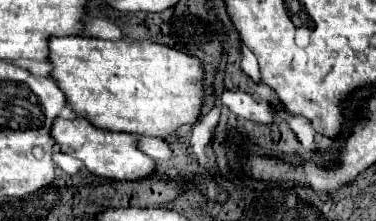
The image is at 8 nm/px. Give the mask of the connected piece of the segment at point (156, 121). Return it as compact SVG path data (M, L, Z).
M52 36L48 38L52 64L50 78L58 84L58 88L66 96L66 104L74 114L88 120L92 126L128 134L144 134L136 136L138 146L144 154L154 160L170 160L170 148L166 144L168 136L176 136L180 126L190 126L196 122L202 106L202 66L196 58L174 50L164 44L156 44L150 40L102 40L92 36Z

